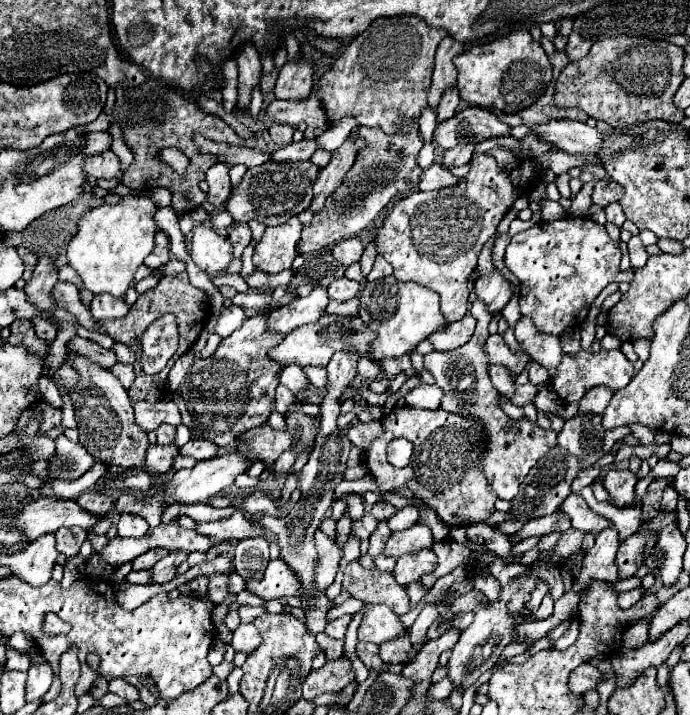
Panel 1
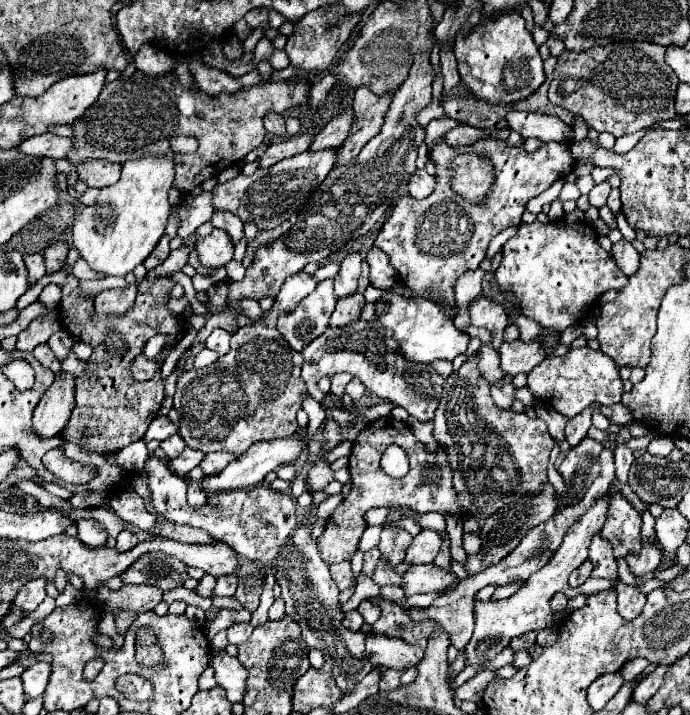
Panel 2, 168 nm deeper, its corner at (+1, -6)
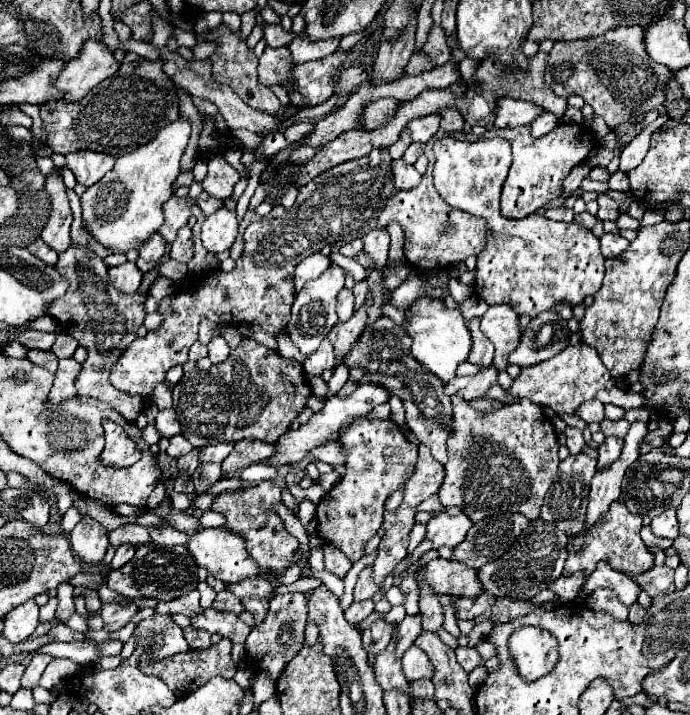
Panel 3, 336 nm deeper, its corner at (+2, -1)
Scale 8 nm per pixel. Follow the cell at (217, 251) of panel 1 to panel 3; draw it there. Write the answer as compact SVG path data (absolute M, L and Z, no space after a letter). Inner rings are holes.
M226 206L218 208L210 214L202 224L202 242L208 252L224 252L228 250L238 236L238 218L236 210L228 210Z

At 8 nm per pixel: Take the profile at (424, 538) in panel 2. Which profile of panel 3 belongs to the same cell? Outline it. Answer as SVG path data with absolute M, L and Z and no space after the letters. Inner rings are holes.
M464 512L438 514L436 518L432 518L428 522L426 538L430 538L434 542L434 548L440 548L440 546L454 548L464 540L470 526L472 526L472 522L468 524L468 516Z

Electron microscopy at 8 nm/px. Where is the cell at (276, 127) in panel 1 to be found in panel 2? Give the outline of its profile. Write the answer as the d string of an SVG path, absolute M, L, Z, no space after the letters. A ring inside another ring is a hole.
M275 113L267 115L267 119L265 119L265 129L267 129L271 135L275 135L275 137L285 137L285 133L287 133L287 129L285 129L285 117L283 117L283 115L275 115Z

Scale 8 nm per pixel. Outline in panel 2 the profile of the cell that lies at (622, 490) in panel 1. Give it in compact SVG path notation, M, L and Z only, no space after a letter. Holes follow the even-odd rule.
M613 489L609 495L609 511L601 535L609 539L609 543L613 545L615 557L625 557L627 553L639 553L641 515L621 495L619 489Z

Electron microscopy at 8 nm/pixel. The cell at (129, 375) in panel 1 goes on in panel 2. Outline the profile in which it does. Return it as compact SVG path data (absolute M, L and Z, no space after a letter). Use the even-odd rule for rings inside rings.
M71 353L71 355L63 361L63 371L65 371L65 373L71 373L71 375L75 375L75 377L83 375L85 369L87 369L87 363L83 363L81 359L77 359L75 353Z

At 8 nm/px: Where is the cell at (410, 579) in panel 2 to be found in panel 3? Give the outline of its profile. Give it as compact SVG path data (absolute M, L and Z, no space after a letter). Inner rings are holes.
M436 558L426 564L426 582L434 586L438 594L446 594L452 598L476 598L484 592L476 570L462 566L454 560Z

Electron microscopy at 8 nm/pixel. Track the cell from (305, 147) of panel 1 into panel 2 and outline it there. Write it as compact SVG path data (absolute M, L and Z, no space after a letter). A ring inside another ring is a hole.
M347 107L341 115L333 117L311 141L309 151L325 151L325 149L337 149L351 129L351 107Z

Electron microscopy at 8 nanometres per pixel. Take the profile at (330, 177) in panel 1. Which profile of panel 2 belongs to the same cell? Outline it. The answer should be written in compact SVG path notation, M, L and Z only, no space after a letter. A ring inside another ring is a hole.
M359 87L355 91L351 133L343 141L343 145L337 149L335 167L341 167L341 165L349 163L353 157L357 157L359 151L363 149L363 145L379 133L379 127L383 125L383 117L385 117L389 103L391 103L391 95L377 97L367 87Z

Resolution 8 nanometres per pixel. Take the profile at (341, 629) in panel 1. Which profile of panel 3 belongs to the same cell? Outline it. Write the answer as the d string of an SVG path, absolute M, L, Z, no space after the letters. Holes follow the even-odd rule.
M364 600L364 602L354 602L348 610L346 610L346 620L350 624L358 624L364 618L368 618L374 612L374 602L372 600Z

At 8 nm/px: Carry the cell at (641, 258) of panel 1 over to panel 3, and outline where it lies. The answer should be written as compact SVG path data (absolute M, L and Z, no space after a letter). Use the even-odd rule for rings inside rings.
M604 234L600 238L600 252L606 256L606 258L612 258L612 256L618 256L622 254L622 250L626 250L630 242L626 238L622 238L620 234Z

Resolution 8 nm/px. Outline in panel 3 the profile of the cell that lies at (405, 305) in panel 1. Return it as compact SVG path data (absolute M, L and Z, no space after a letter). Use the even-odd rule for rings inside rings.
M420 298L410 308L410 318L406 324L406 332L412 338L412 356L428 368L434 376L438 376L444 384L448 384L456 376L458 364L468 360L472 338L470 330L456 308L448 308L442 300L424 300Z

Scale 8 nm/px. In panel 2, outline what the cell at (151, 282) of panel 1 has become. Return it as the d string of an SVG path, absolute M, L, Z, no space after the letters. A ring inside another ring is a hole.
M183 245L181 249L177 251L171 251L169 257L155 269L147 271L147 281L155 281L155 279L161 279L161 277L171 277L173 273L181 271L185 265L187 265L187 257L189 257L189 249Z

